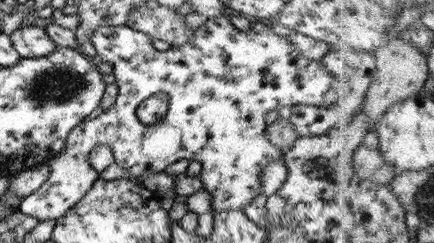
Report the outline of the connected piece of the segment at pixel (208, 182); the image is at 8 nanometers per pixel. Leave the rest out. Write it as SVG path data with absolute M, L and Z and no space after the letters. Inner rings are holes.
M212 17L208 21L204 21L200 27L192 31L192 36L184 45L180 47L168 48L165 51L158 51L151 46L152 39L150 36L140 33L140 31L132 30L128 27L110 27L103 26L98 29L94 29L92 37L89 42L94 47L96 55L102 59L102 61L110 66L110 72L114 75L114 83L116 84L116 99L114 103L105 109L100 115L90 120L81 121L80 124L73 127L68 135L66 136L65 144L63 148L59 150L52 158L49 159L48 165L50 171L46 181L30 195L23 197L18 206L18 211L24 215L34 217L38 221L54 220L58 217L62 217L72 205L74 205L87 191L90 186L94 183L94 180L98 179L98 173L94 171L90 164L86 161L86 156L89 155L89 151L97 145L107 145L112 150L112 155L115 163L126 169L133 176L133 180L140 182L140 177L144 176L145 170L164 172L164 168L179 159L194 159L201 163L201 170L199 171L200 181L203 183L202 189L208 192L211 213L216 215L221 211L232 211L233 209L244 209L256 195L261 193L261 171L271 161L275 159L281 159L283 151L278 149L272 142L269 142L265 136L265 124L264 115L268 111L278 110L281 107L302 105L322 108L322 95L326 97L334 97L336 100L344 100L344 73L341 73L340 63L323 62L319 60L311 60L310 58L300 57L299 51L295 48L295 45L285 38L274 35L268 26L268 22L250 20L252 27L248 31L237 31L229 22L227 17ZM150 95L164 95L168 98L167 112L165 116L155 123L154 125L144 125L141 121L137 120L135 110L142 101L146 101Z

